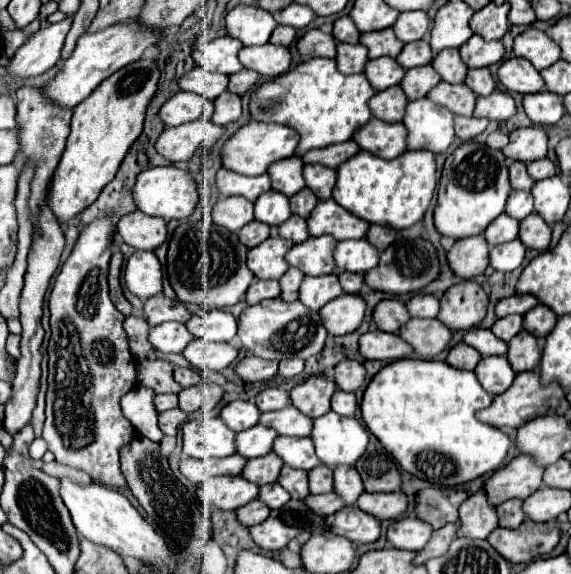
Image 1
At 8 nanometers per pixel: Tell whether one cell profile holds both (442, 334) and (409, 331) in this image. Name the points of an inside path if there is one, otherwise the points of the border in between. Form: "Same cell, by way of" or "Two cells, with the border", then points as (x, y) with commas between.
Same cell, by way of (425, 332)

